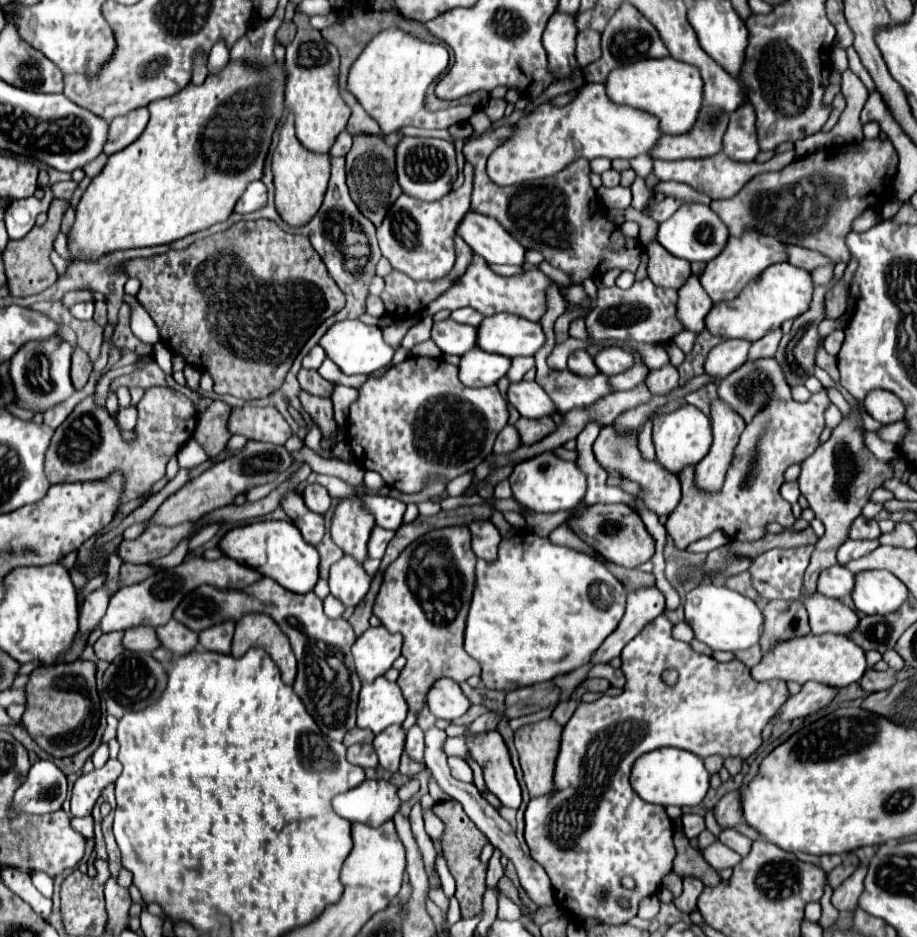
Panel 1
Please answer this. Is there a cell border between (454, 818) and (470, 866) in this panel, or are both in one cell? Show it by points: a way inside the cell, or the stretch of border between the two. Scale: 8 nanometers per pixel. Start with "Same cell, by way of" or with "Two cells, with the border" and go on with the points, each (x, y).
Same cell, by way of (464, 842)

